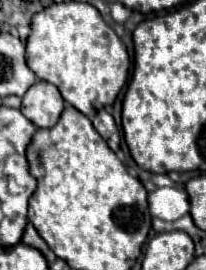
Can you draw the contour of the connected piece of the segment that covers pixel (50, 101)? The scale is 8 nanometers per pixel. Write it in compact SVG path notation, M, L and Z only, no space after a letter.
M48 81L34 83L22 97L20 111L36 127L54 127L64 109L64 99L56 85Z

